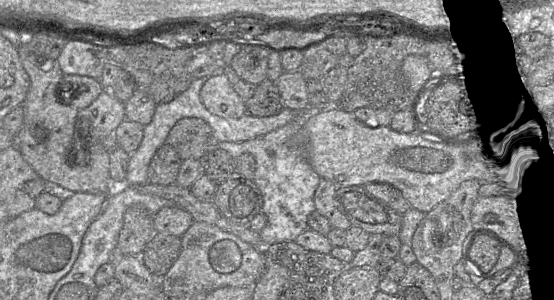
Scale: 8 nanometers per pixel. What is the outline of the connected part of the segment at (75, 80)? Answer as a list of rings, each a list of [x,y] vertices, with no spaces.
[[[65,74],[56,92],[60,104],[83,110],[87,108],[103,91],[99,79],[76,74]]]

